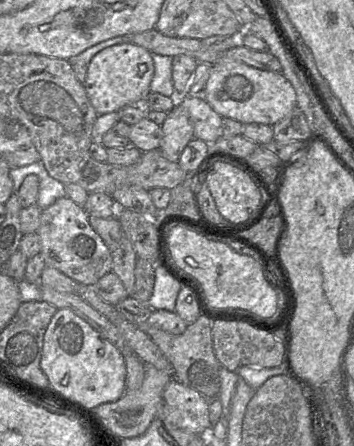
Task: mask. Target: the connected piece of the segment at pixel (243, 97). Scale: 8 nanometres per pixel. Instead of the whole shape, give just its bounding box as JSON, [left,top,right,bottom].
[205,62,297,126]

